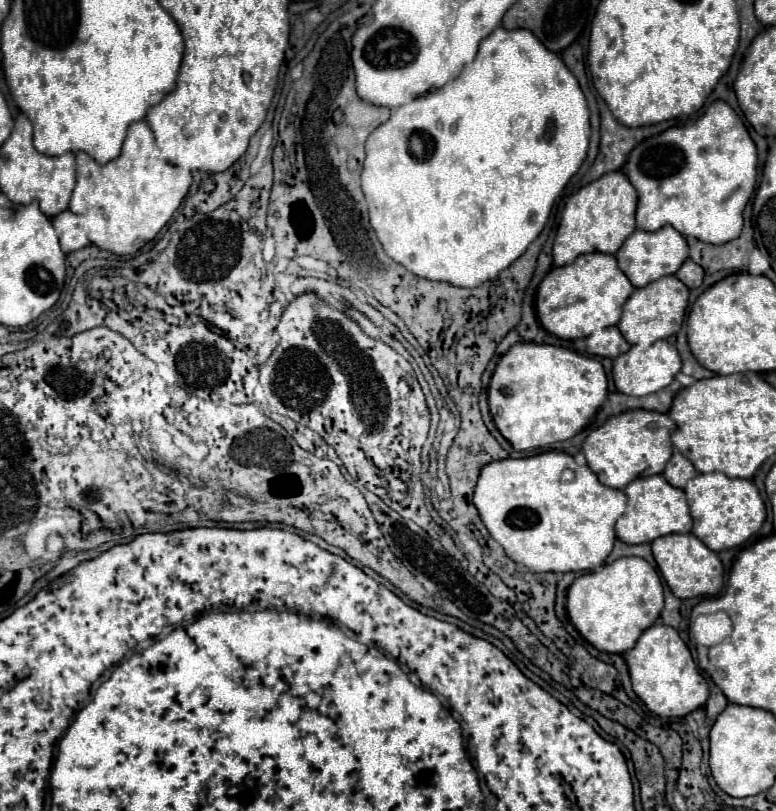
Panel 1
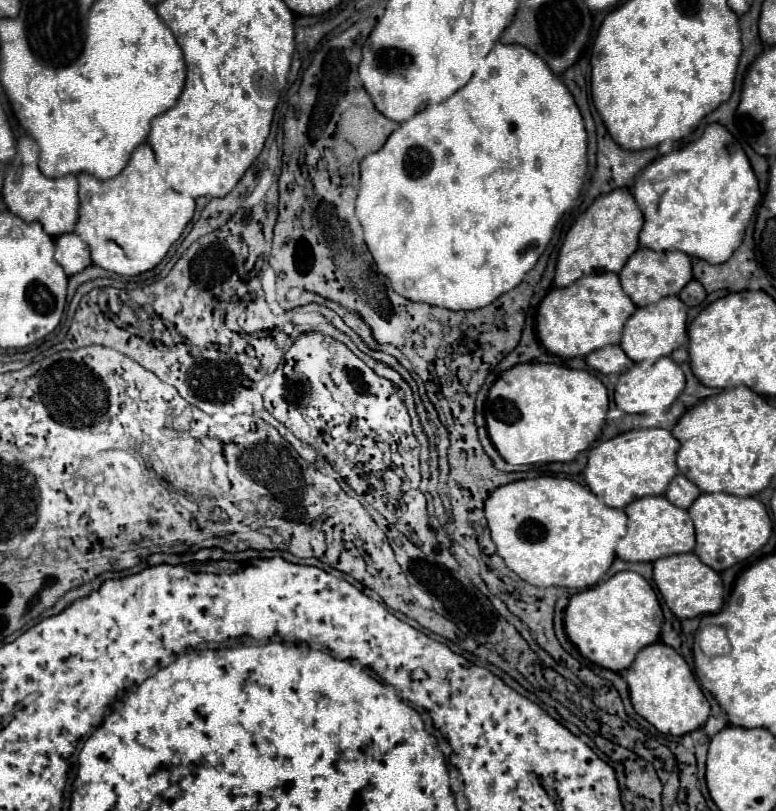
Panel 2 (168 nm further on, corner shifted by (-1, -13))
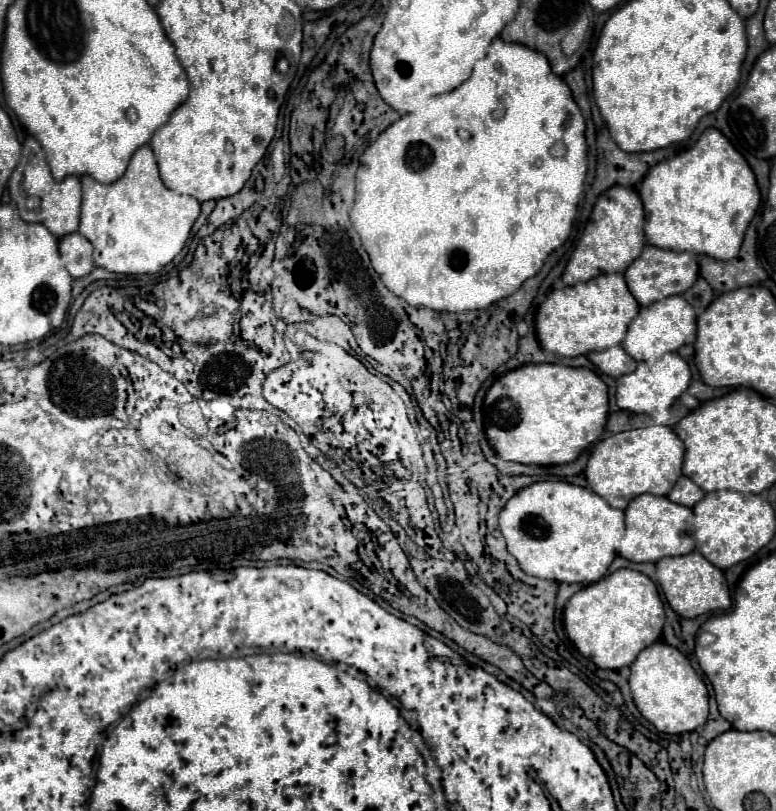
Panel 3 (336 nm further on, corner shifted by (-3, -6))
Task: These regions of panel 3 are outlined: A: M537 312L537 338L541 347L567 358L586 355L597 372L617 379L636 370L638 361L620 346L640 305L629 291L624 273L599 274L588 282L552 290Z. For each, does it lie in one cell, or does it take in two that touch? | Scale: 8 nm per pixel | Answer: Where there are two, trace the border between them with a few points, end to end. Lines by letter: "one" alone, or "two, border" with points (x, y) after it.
A: two, border (619, 346), (612, 345), (608, 348), (590, 351), (586, 355)

